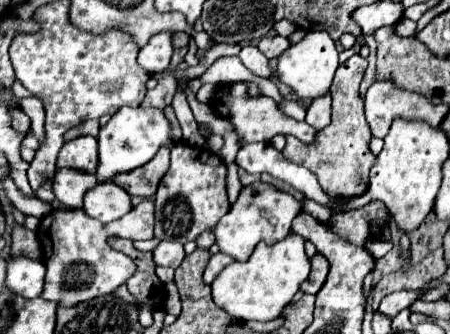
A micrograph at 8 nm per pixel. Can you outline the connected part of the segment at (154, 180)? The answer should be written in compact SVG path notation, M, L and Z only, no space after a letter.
M161 147L153 157L153 161L149 161L141 169L135 169L133 173L123 173L121 177L115 177L113 181L121 185L129 195L153 197L159 181L169 169L169 149L171 147Z

